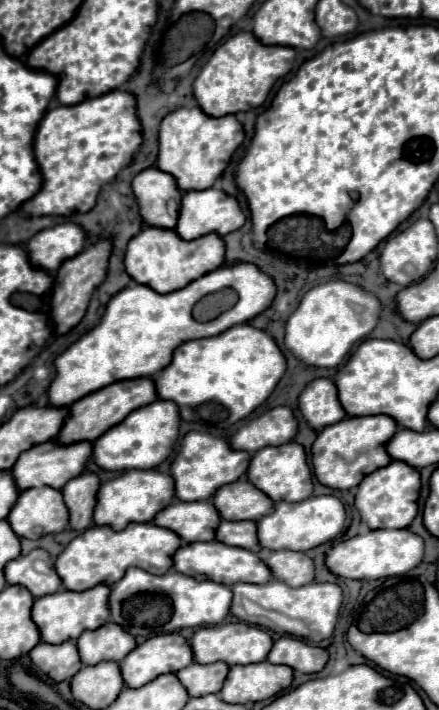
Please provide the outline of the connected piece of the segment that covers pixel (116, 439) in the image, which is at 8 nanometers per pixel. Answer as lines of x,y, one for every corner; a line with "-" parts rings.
157,399
145,407
139,407
137,411
131,411
119,425
111,427
97,441
93,441
93,459
107,471
153,469
171,455
179,437
179,421
181,417
177,403

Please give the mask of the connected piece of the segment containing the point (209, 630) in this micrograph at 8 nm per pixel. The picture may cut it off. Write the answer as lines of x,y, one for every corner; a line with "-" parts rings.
237,621
237,623
221,623
221,625
197,629
195,635
191,637
191,647
193,647
197,663
225,661
227,665
247,665
247,663
265,661
273,647
273,639
265,629

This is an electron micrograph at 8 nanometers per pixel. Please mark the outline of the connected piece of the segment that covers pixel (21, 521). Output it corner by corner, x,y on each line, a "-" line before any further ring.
35,487
35,489
27,489
19,495
19,499
17,499
15,507
11,509
7,521
11,523
13,531
19,537
39,539
39,537
49,535
49,533
61,533
69,523
69,511
65,507
65,501
63,501
63,495
61,495
59,489

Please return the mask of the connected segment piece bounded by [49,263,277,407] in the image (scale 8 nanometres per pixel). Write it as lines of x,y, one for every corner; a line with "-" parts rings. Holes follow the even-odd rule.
233,263
223,265
209,275
189,283
183,289
173,293
157,293
147,285
135,283
125,287
117,295
111,297
101,321
89,333
85,333
79,341
75,341
65,353
55,359
57,377
49,387
49,403
55,407
69,407
77,399
111,385
113,381
121,379
135,379
135,377
153,377
157,371
165,369
171,363
173,351
191,339
213,337
227,331
233,325
247,323
267,307
271,307
273,297
277,293
275,281
271,275
263,273
253,263
-
225,287
233,287
239,293
239,301
235,307
227,311
227,315
219,315
219,323
199,323
193,319
191,311
193,305
215,291

